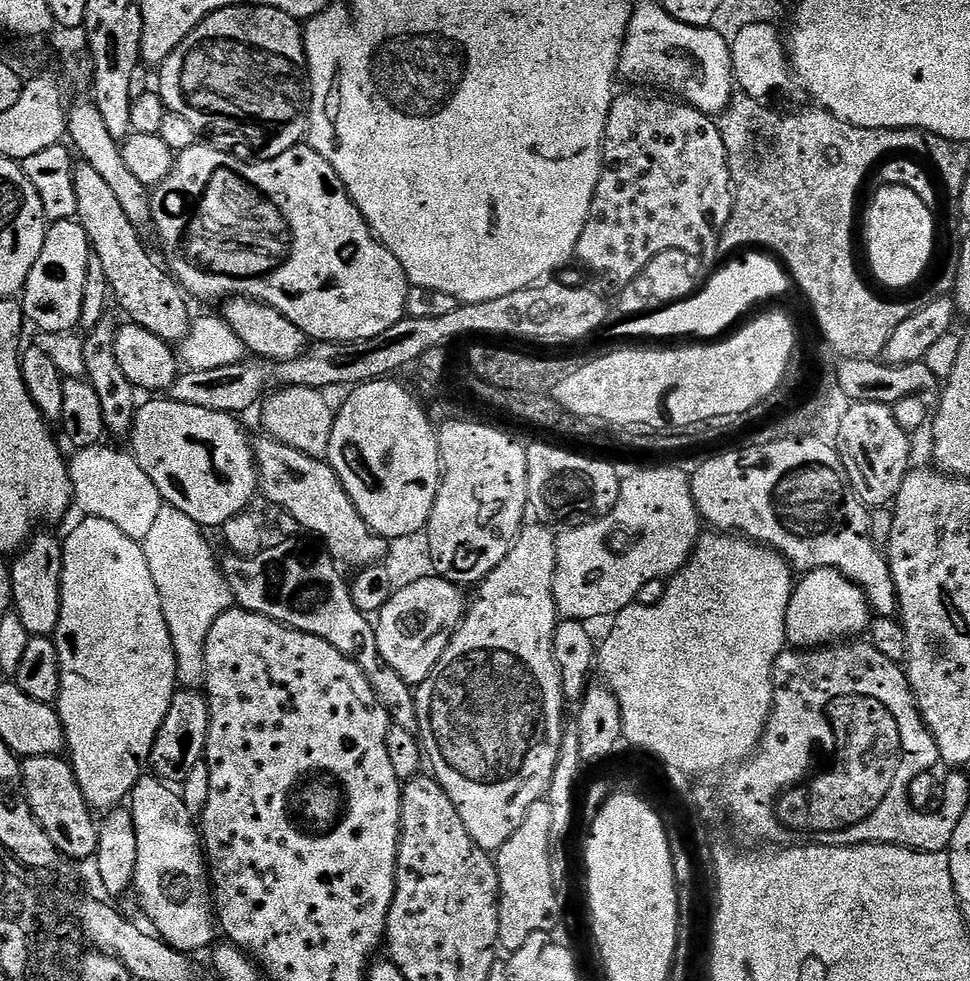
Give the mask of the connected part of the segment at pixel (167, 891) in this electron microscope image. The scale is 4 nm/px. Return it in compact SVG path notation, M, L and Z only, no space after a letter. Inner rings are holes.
M145 774L132 788L130 811L138 838L134 884L137 889L140 887L145 910L156 915L155 931L171 948L185 954L211 945L218 936L214 889L198 824L186 810L186 802L173 785L165 784L154 774Z

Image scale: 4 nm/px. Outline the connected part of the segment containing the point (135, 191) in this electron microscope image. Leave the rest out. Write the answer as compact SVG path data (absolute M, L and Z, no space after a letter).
M95 103L72 104L68 113L67 139L71 147L78 153L79 159L85 164L94 166L94 171L106 181L106 186L118 197L118 203L126 218L135 228L147 229L152 224L152 192L149 185L138 182L137 176L126 167L126 158L122 158L120 144L114 138L110 138L110 130L98 114Z

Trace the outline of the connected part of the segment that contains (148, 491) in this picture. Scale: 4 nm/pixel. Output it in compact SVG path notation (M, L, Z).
M98 443L92 447L77 449L69 459L72 495L75 507L80 508L84 516L105 518L118 527L127 537L143 541L150 534L151 526L158 518L163 500L161 492L151 481L150 476L139 466L136 457L127 451L114 450L105 443Z

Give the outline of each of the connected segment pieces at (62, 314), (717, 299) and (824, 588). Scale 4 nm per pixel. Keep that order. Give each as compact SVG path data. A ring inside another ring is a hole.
M53 220L48 225L46 242L42 242L42 254L30 270L22 293L22 312L32 324L41 328L41 333L70 332L80 323L82 294L86 294L86 270L94 255L92 243L79 220Z
M742 254L729 259L725 268L718 269L708 281L705 279L699 291L686 300L677 300L675 304L665 304L643 315L637 315L635 318L621 319L621 324L616 328L617 338L624 340L620 342L672 342L675 341L672 340L675 336L721 337L737 323L735 320L743 312L757 307L754 302L752 260L748 264L738 262L742 262ZM728 327L730 328L727 330Z
M822 568L809 571L804 581L797 583L792 590L790 606L786 610L786 634L788 644L796 650L815 650L837 642L847 641L865 631L870 623L870 607L867 597L850 578L844 577L838 569Z

